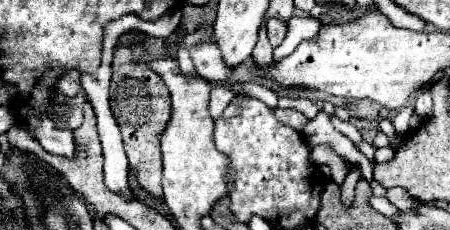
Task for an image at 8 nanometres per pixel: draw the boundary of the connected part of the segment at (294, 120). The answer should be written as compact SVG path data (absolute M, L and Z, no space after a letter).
M276 108L274 112L276 112L276 116L280 118L282 124L286 124L286 126L298 130L298 132L302 132L304 126L306 126L306 122L308 122L308 120L304 118L304 114L300 114L300 112L296 112L296 110L282 110L282 108Z

